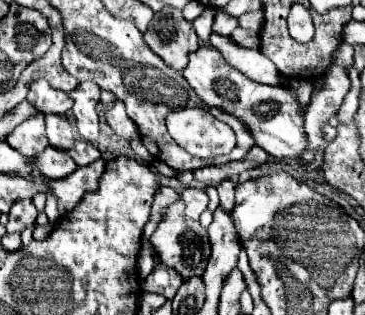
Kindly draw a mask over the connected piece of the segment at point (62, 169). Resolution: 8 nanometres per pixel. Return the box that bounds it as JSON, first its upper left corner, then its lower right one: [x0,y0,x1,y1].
[29,145,77,179]

